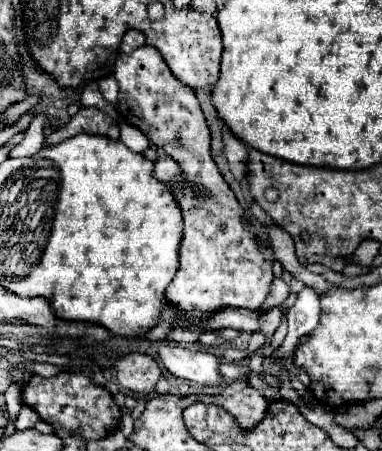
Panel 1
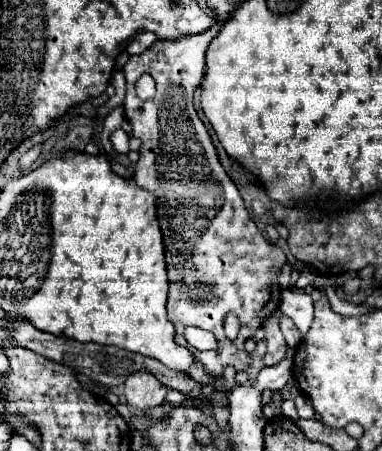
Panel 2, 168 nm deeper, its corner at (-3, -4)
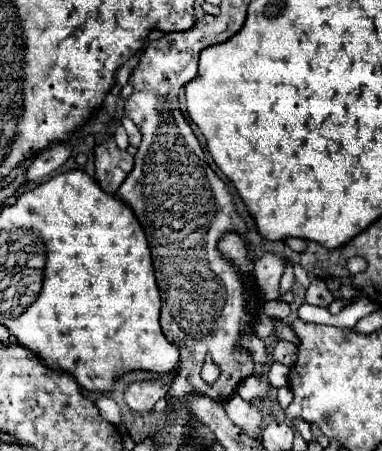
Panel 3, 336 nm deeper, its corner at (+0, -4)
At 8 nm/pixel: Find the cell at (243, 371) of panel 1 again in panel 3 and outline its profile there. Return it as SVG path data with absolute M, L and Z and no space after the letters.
M162 379L156 381L134 381L124 397L132 411L152 411L158 399L162 399L168 393L168 385Z

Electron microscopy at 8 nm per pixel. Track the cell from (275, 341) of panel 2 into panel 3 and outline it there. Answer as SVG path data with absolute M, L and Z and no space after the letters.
M278 341L278 345L274 347L272 355L274 355L274 359L280 361L282 365L292 367L292 365L296 363L298 351L296 351L296 345L292 345L292 343L288 343L288 341Z

